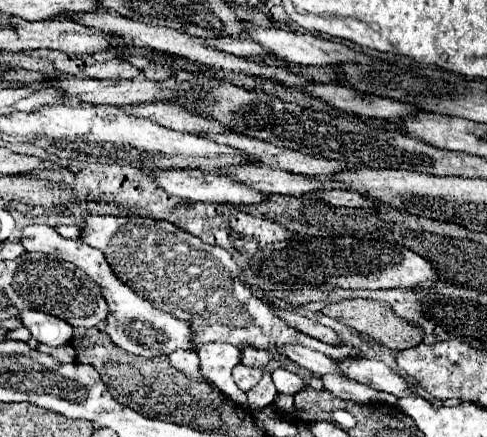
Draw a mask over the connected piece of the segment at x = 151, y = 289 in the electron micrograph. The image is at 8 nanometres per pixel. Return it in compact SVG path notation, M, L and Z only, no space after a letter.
M136 215L86 217L82 241L106 255L108 265L124 285L130 285L130 289L134 289L154 307L174 315L180 321L186 321L190 325L192 345L206 341L222 341L236 347L248 345L254 349L302 345L332 359L362 357L360 349L354 345L326 345L288 327L272 313L268 301L258 299L244 283L240 283L238 265L226 249L208 245L200 237L178 229L170 221Z

